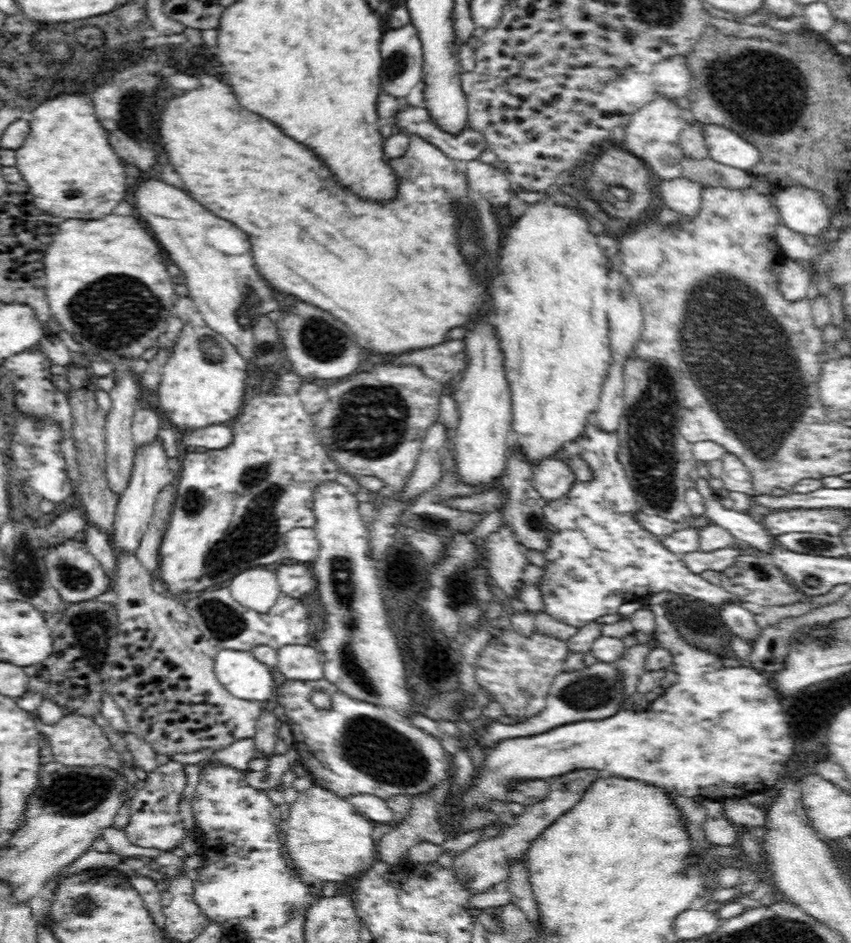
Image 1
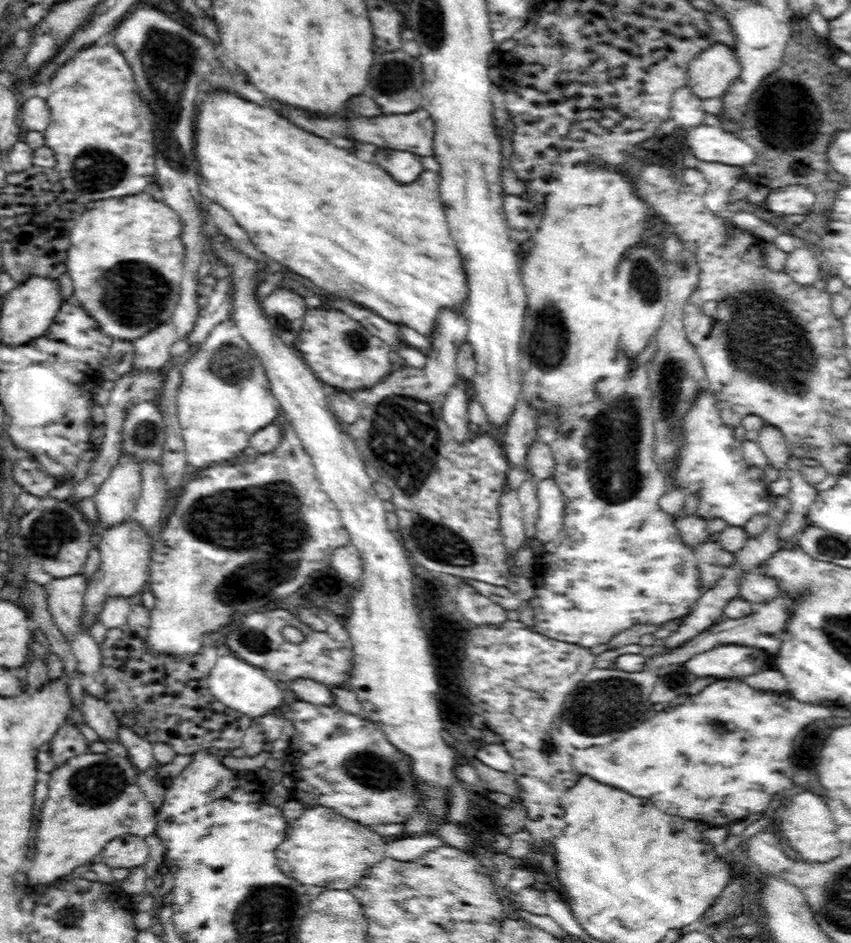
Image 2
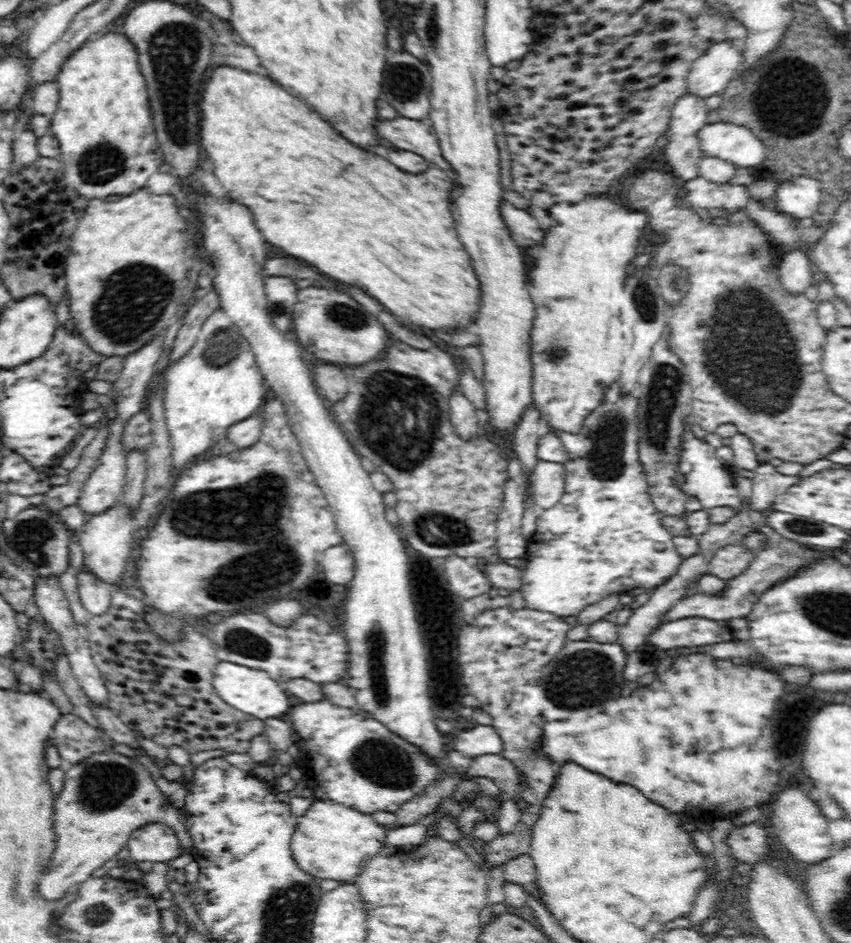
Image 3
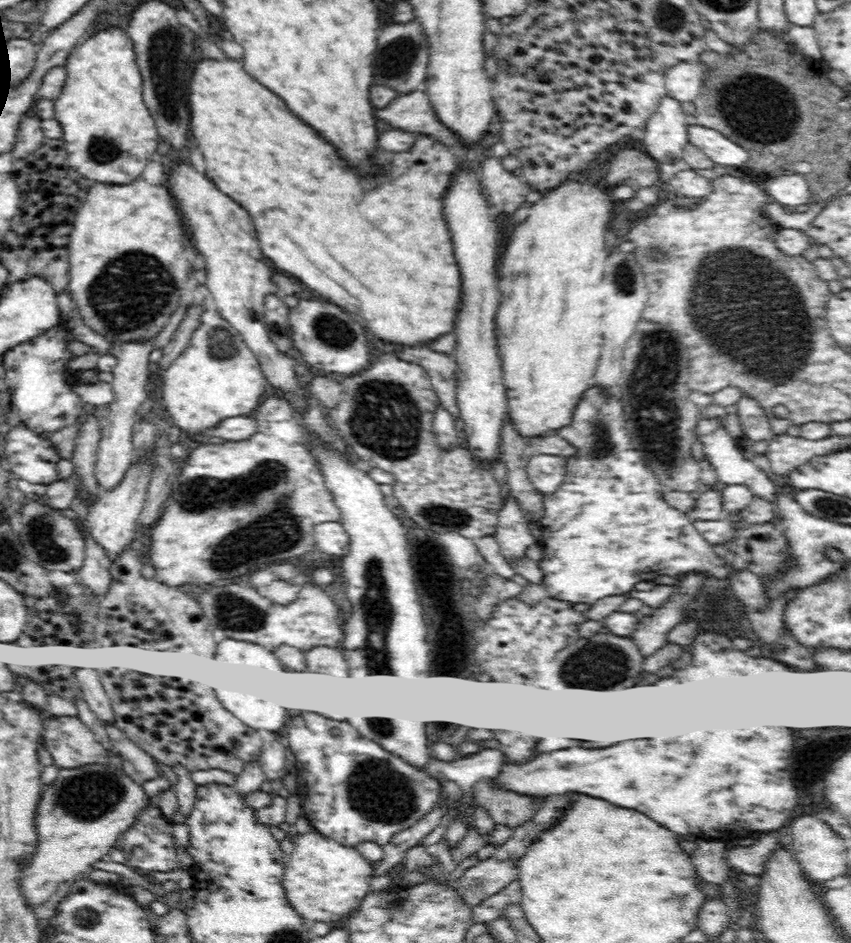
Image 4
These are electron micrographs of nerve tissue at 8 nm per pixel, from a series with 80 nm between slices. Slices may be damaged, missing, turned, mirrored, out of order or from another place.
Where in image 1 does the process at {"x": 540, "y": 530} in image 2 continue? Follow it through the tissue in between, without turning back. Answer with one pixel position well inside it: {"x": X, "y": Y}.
{"x": 552, "y": 479}

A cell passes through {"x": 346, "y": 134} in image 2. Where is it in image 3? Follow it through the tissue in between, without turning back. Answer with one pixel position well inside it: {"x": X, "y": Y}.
{"x": 420, "y": 138}

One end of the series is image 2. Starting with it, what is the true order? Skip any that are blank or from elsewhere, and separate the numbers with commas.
2, 3, 4, 1

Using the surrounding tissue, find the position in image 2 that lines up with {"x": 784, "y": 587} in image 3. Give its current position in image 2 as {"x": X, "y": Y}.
{"x": 814, "y": 617}

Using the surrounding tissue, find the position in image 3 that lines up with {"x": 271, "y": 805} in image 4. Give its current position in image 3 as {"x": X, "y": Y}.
{"x": 272, "y": 779}

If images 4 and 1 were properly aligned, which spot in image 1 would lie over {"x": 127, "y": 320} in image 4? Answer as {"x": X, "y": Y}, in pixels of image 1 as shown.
{"x": 119, "y": 332}

